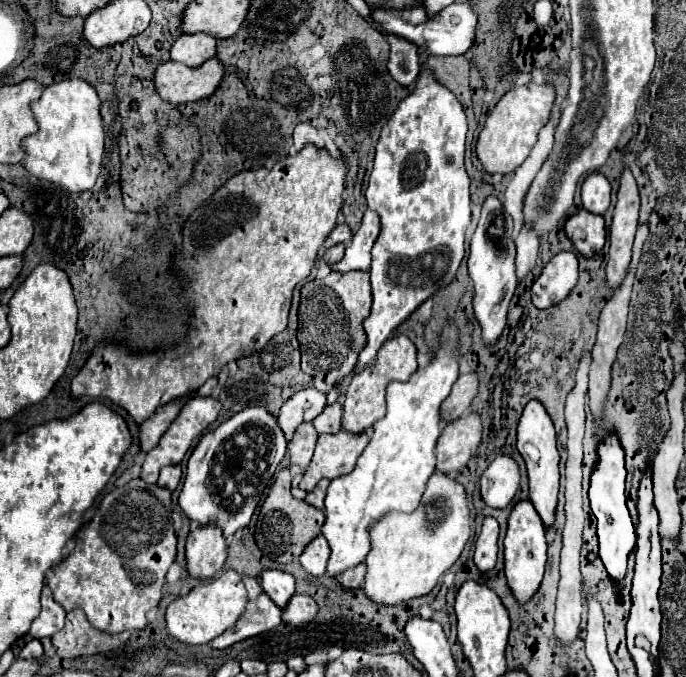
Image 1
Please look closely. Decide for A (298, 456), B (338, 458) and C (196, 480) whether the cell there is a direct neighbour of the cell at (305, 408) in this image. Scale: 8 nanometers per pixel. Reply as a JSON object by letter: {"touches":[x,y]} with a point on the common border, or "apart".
{"A":{"touches":[297,427]},"B":"apart","C":{"touches":[280,428]}}

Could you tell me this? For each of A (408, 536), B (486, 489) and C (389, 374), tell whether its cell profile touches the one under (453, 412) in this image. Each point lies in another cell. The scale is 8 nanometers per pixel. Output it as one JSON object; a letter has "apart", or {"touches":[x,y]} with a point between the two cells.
{"A":"apart","B":"apart","C":"apart"}

